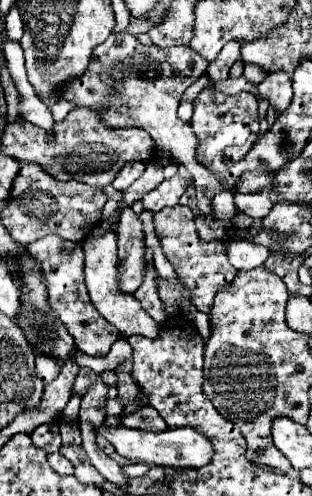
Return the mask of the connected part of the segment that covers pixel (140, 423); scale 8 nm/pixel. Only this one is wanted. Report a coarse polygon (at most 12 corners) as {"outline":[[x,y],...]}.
{"outline":[[154,407],[122,413],[120,425],[164,431],[166,421]]}

